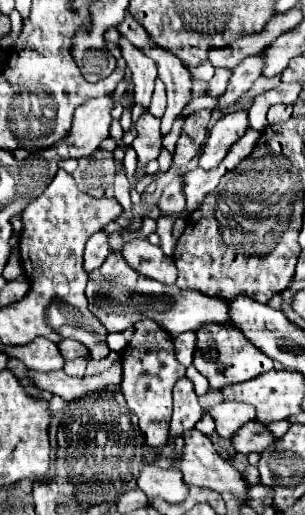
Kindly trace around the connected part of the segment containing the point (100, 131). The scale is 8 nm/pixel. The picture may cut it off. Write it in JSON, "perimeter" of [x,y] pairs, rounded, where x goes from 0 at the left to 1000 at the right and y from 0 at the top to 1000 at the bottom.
{"perimeter":[[[344,184],[292,192],[246,216],[246,309],[311,297],[331,274],[357,266],[357,243],[370,235],[364,212],[370,192],[364,184]]]}

